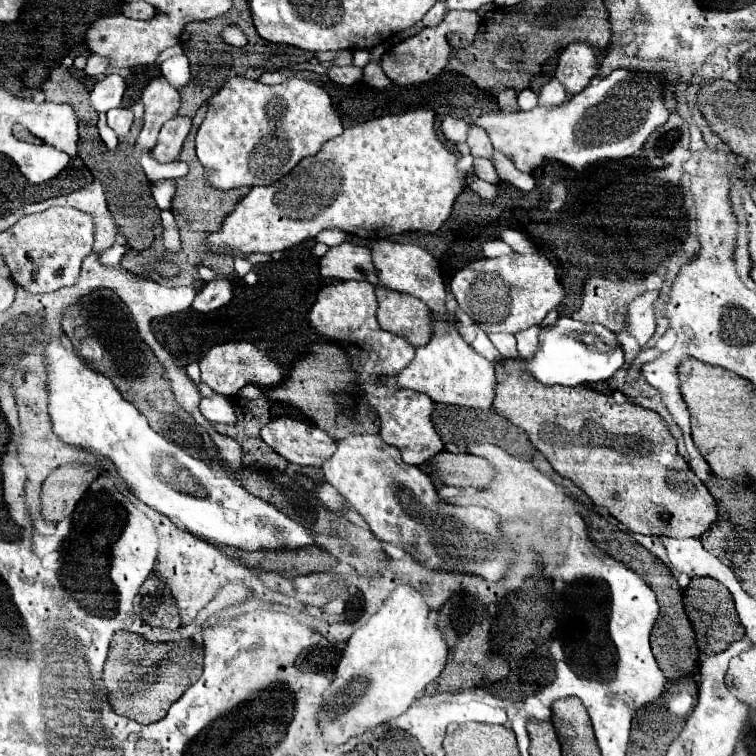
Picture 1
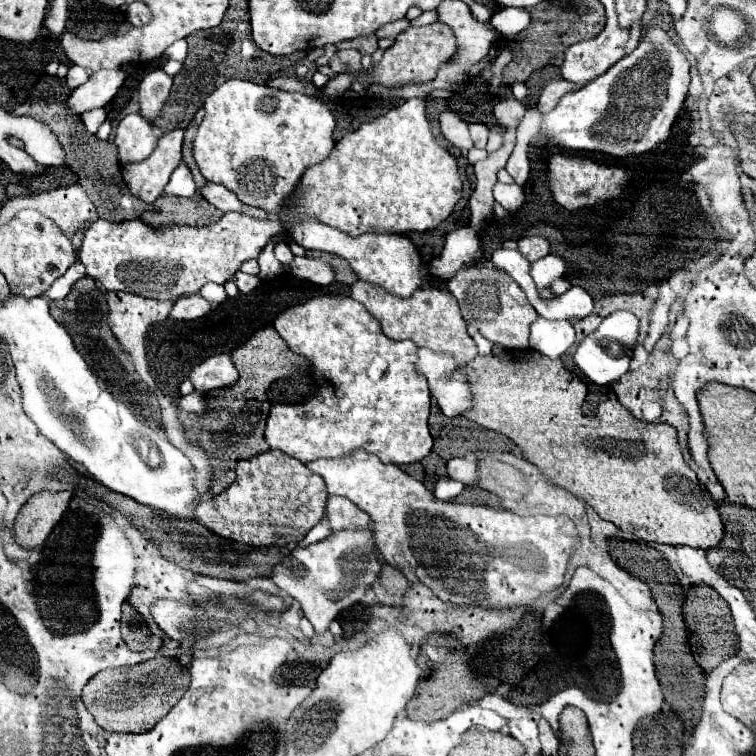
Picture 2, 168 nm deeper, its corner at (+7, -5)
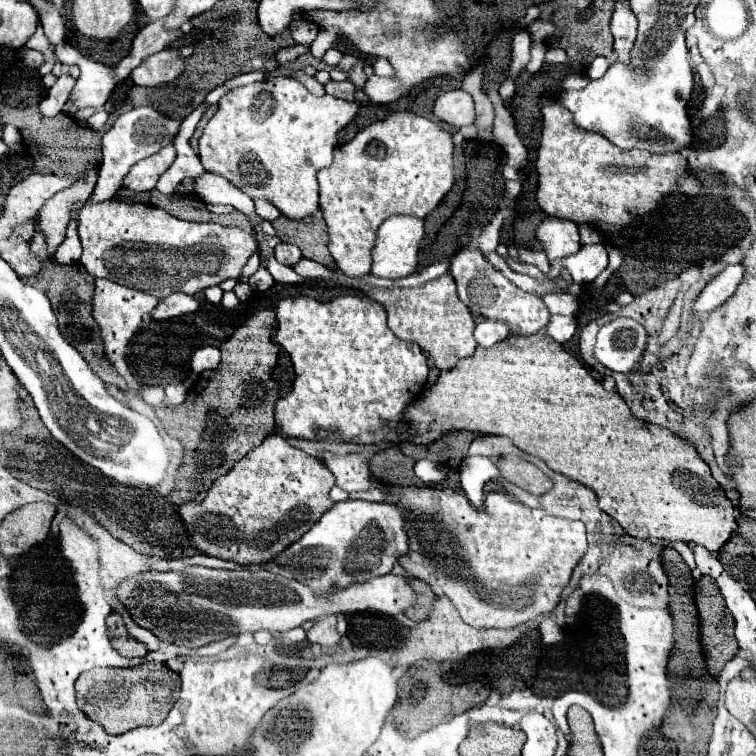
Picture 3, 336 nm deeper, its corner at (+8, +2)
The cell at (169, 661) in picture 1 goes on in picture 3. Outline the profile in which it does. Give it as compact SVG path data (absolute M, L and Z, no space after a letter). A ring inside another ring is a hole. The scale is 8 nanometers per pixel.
M146 661L136 667L94 667L76 681L78 707L96 719L106 733L120 735L142 725L160 725L180 697L180 675L164 663Z

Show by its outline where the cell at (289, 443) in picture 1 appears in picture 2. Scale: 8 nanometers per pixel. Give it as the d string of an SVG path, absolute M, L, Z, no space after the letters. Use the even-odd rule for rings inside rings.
M319 296L287 308L277 316L275 330L295 354L305 356L311 362L315 388L301 404L277 404L271 408L265 428L265 440L271 448L297 458L303 464L317 458L339 458L359 448L393 464L419 462L431 452L433 440L427 428L431 395L426 378L419 376L415 368L417 346L413 342L395 342L387 338L379 322L351 296Z

